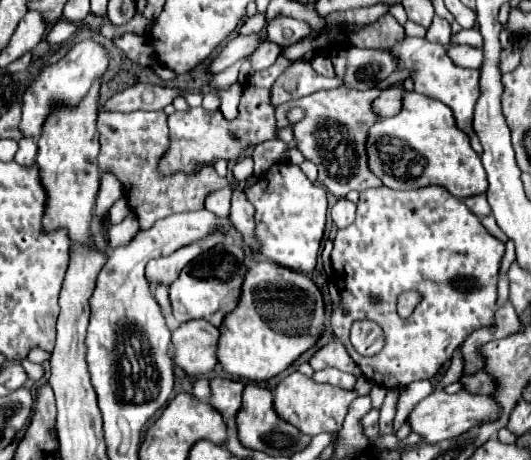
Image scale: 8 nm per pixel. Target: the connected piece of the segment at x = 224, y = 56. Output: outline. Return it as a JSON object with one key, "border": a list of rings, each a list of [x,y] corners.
{"border":[[[249,35],[249,37],[233,37],[227,41],[227,45],[217,53],[215,61],[209,67],[211,75],[217,75],[219,71],[223,71],[225,67],[233,65],[238,60],[251,55],[257,49],[257,35]]]}

